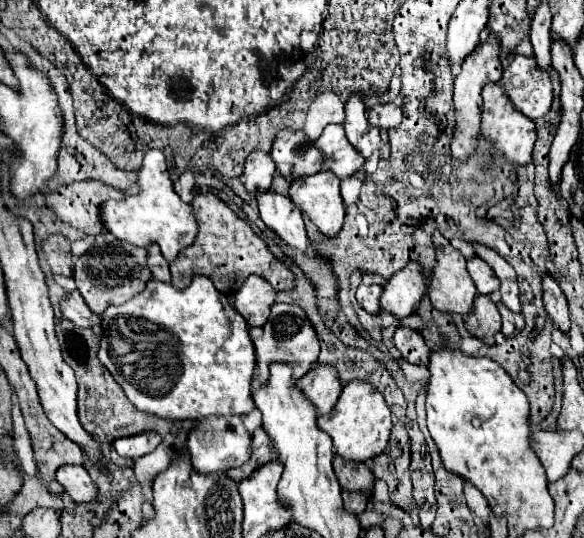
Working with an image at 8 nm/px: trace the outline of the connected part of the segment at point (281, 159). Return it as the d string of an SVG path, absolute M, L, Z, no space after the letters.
M285 128L277 134L271 156L277 164L277 170L289 182L297 176L319 172L325 164L325 156L321 156L321 150L315 146L315 142L305 140L305 134L301 130L291 128Z

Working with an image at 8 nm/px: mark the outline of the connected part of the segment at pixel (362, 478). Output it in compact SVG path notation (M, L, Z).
M333 456L335 476L345 490L361 490L371 496L373 474L365 464L353 464L353 460L341 460L341 456Z

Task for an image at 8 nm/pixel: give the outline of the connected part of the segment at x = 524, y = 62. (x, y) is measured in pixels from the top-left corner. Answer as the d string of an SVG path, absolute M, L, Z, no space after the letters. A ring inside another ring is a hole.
M515 56L503 72L501 84L517 110L521 110L527 118L537 120L549 112L553 102L551 76L543 68L537 68L533 58Z

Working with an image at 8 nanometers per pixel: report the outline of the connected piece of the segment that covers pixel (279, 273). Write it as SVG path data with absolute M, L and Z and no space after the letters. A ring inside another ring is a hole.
M197 194L191 206L199 222L199 234L193 246L183 248L177 260L171 262L171 276L175 288L187 288L191 284L191 276L197 274L211 278L215 288L227 296L233 296L251 274L267 278L275 290L289 290L295 286L295 274L285 264L285 260L275 258L269 252L267 244L249 228L249 224L241 220L219 196Z

